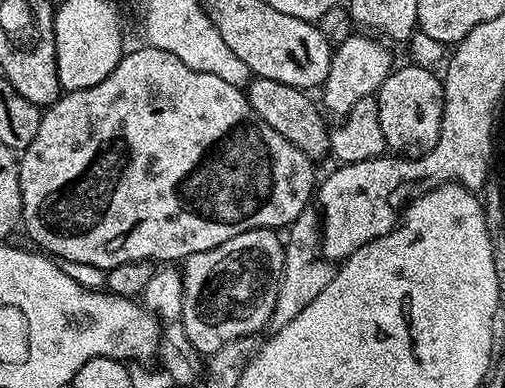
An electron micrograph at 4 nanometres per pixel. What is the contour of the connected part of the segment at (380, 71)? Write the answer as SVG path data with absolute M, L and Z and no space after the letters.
M356 32L350 38L345 38L341 43L336 43L331 68L327 72L327 80L320 87L319 102L330 115L343 116L351 112L351 108L364 98L374 97L383 80L394 69L395 61L389 55L390 47L384 41L370 36L365 32Z

